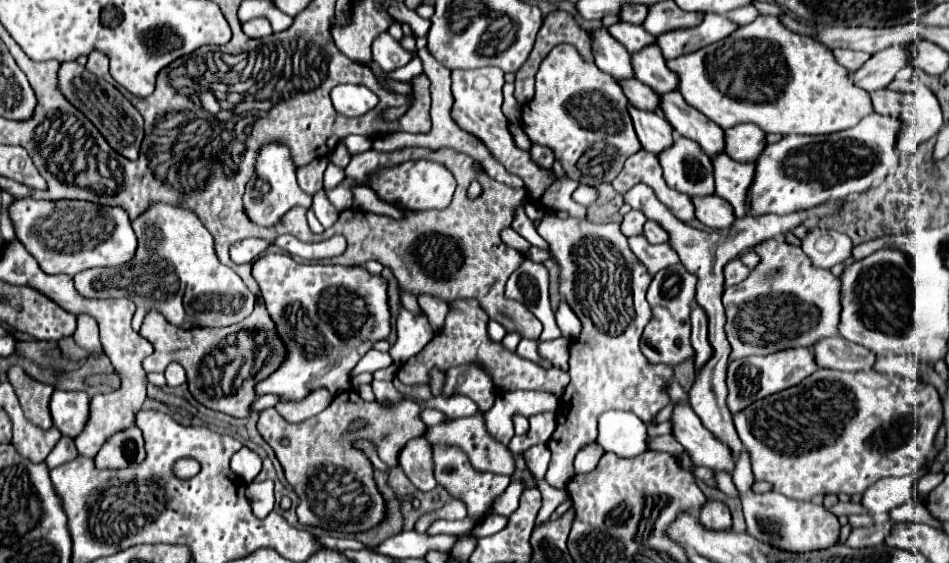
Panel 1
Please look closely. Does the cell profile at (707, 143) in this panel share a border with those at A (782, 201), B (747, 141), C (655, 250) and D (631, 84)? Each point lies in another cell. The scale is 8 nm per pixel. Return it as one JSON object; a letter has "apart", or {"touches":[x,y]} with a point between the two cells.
{"A":"apart","B":{"touches":[724,139]},"C":"apart","D":{"touches":[658,103]}}

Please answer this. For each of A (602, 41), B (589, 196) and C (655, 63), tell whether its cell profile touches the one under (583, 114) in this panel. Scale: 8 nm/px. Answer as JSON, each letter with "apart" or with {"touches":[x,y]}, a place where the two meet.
{"A":{"touches":[604,72]},"B":{"touches":[587,185]},"C":"apart"}

